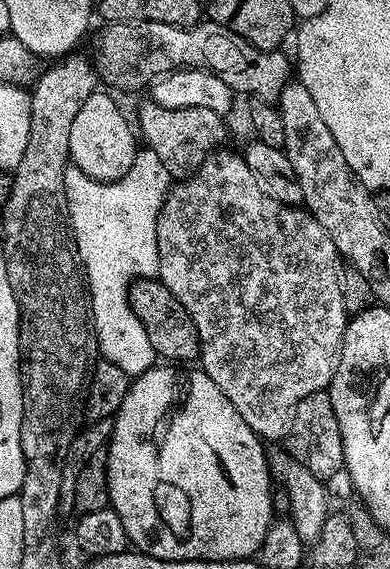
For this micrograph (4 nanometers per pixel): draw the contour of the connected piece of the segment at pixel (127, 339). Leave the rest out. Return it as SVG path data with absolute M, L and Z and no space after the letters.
M127 175L125 178L117 178L113 182L95 182L89 186L88 182L85 182L85 190L83 192L65 192L65 214L69 219L69 230L73 235L73 246L77 251L78 261L81 263L82 273L85 275L85 290L89 295L89 318L93 323L93 338L99 341L99 350L104 354L106 361L110 363L114 369L118 370L121 374L128 376L138 376L144 374L146 370L152 369L156 365L157 355L155 353L155 347L153 341L149 336L145 336L144 319L140 317L138 313L133 309L130 302L127 301L127 290L131 286L132 282L136 278L144 276L151 276L156 273L157 266L154 261L149 264L145 264L145 260L153 260L152 255L148 253L147 249L152 245L153 236L145 236L145 234L137 234L137 186L138 183L135 180L134 175Z

